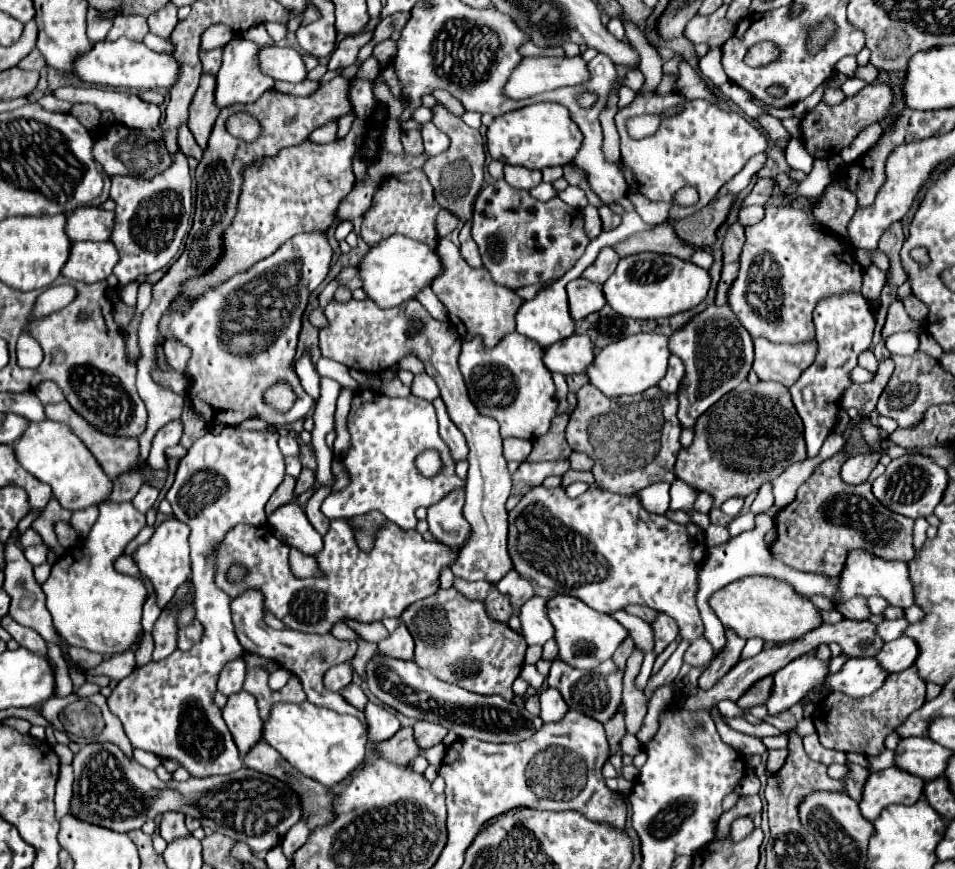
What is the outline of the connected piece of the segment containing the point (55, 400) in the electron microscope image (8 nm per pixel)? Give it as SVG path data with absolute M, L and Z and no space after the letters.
M41 382L37 386L35 394L37 394L37 398L41 400L43 406L47 406L47 404L59 404L59 402L65 400L65 396L61 394L61 390L53 382Z

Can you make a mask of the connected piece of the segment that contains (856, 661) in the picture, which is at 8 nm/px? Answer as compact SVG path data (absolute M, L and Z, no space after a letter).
M849 658L839 672L827 674L821 686L813 688L815 692L823 692L821 698L815 700L819 704L831 692L843 692L851 698L863 698L873 694L883 686L887 672L881 670L877 660L873 658Z

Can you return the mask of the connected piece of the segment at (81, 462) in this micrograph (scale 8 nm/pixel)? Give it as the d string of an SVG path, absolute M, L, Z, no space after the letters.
M51 420L31 422L23 438L13 448L15 448L15 456L19 464L27 472L31 472L33 476L49 484L53 488L53 496L59 500L63 508L75 512L89 506L99 506L109 500L113 482L105 476L95 456L65 424L51 422Z

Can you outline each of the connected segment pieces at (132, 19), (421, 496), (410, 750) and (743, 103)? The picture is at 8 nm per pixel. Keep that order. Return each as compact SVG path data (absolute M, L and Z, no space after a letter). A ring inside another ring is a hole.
M117 16L113 18L113 28L107 34L107 40L117 40L121 36L141 42L145 38L145 34L149 32L147 20L141 16Z
M355 392L347 422L351 448L343 464L351 474L351 484L325 498L321 512L327 518L347 518L379 510L385 518L393 520L403 530L409 530L415 528L417 506L431 506L451 490L465 486L465 482L457 478L449 448L437 432L437 418L431 402L417 396L389 398L379 392ZM425 450L437 450L441 454L443 468L433 478L415 472L415 458Z
M401 728L397 736L379 742L377 752L381 752L385 760L393 760L393 764L407 764L419 754L419 746L413 740L413 728Z
M728 81L718 89L726 98L737 104L748 117L757 119L759 116L766 114L762 108L752 102L750 93L735 83Z

